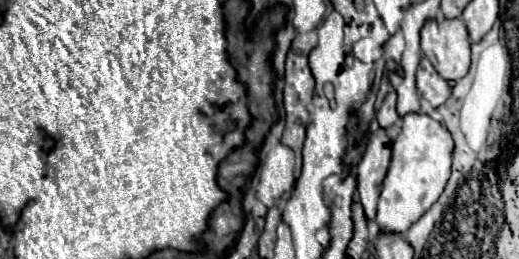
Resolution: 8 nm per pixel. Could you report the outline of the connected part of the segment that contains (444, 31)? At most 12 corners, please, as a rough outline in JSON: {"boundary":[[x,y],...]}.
{"boundary":[[461,18],[427,22],[421,50],[447,82],[469,72]]}

